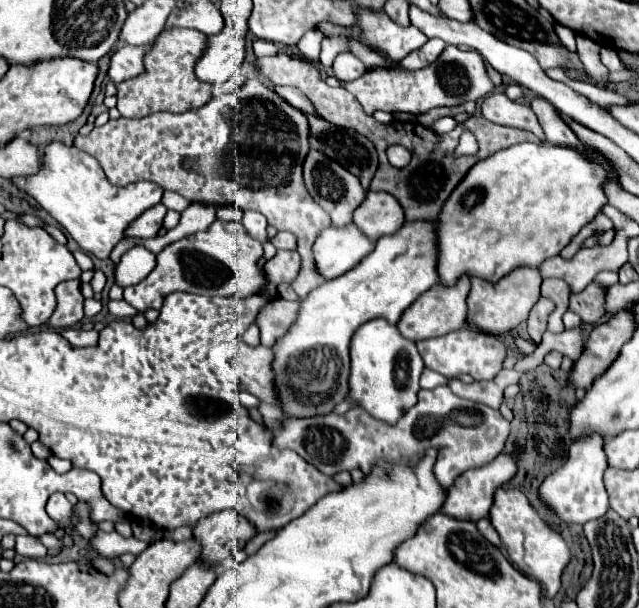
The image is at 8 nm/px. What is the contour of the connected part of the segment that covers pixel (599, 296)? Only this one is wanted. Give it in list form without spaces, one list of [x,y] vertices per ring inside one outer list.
[[[591,283],[581,293],[571,295],[569,311],[575,311],[577,315],[581,315],[583,323],[595,325],[607,319],[603,303],[605,303],[605,291],[597,283]]]

